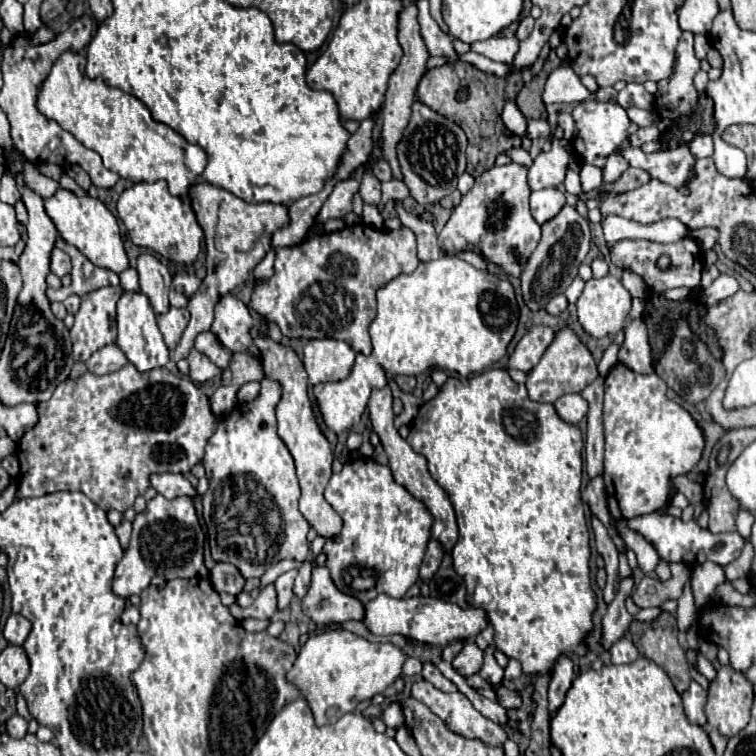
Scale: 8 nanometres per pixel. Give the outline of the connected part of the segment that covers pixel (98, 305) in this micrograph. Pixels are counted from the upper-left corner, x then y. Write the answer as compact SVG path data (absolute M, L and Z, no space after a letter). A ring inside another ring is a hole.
M109 285L81 297L81 307L71 327L75 361L87 361L97 349L115 343L117 327L113 325L113 313L121 293L121 287Z

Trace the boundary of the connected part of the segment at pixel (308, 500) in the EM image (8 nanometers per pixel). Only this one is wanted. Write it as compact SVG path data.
M251 331L255 345L261 349L261 363L265 369L265 375L269 379L275 379L283 385L283 397L277 405L277 423L279 423L279 437L285 441L287 449L291 451L295 459L295 469L297 469L297 479L301 485L301 499L299 499L299 511L303 517L309 521L309 525L317 531L317 535L325 539L333 539L339 535L343 527L343 519L335 513L335 509L325 501L323 491L329 483L331 477L331 461L333 461L333 451L325 435L321 433L315 413L307 395L307 373L299 357L291 347L285 347L281 343L275 343L269 337L263 337L257 331Z

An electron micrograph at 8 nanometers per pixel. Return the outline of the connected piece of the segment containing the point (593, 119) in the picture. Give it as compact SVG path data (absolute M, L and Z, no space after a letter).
M587 99L583 103L577 103L577 107L573 109L573 119L577 125L577 133L571 139L571 149L579 163L589 163L603 169L607 157L629 137L627 127L631 121L627 117L627 111L617 103L601 103L597 99Z

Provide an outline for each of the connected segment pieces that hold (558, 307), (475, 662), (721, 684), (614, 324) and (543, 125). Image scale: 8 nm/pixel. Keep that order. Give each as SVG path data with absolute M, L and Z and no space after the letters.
M555 295L555 297L545 305L545 311L547 311L549 315L561 315L565 309L567 309L567 299L565 299L565 295Z
M469 639L469 641L465 643L465 647L461 649L461 653L453 659L451 665L453 665L453 669L455 669L459 675L463 675L463 677L467 679L467 677L479 673L481 665L483 665L483 651L475 645L473 639Z
M721 667L717 679L709 685L707 699L707 721L723 737L735 737L751 717L753 705L753 685L745 679L743 673L737 673L731 667Z
M615 275L589 279L577 301L577 317L591 337L615 335L627 323L631 295Z
M529 119L527 121L527 137L529 139L541 139L541 137L551 137L553 131L545 119Z

